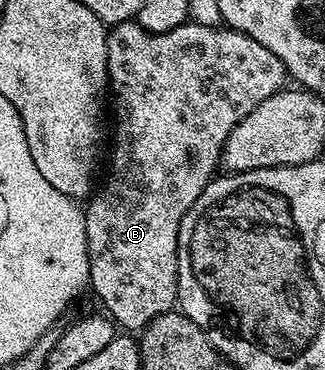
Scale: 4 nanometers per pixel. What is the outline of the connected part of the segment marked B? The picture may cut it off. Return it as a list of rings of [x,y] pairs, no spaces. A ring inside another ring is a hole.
[[[136,19],[125,20],[122,24],[112,25],[107,32],[107,70],[109,71],[109,88],[111,89],[111,112],[117,115],[117,125],[113,128],[113,161],[109,164],[109,177],[105,180],[105,188],[98,187],[96,191],[88,197],[87,203],[84,205],[85,213],[85,237],[87,238],[87,250],[89,251],[89,282],[88,287],[93,288],[95,295],[101,299],[101,304],[106,313],[111,317],[114,325],[123,327],[125,330],[133,330],[129,328],[137,328],[136,330],[144,330],[151,321],[159,318],[159,314],[174,311],[177,304],[177,247],[179,246],[179,226],[183,222],[183,218],[187,214],[187,210],[191,210],[191,206],[195,206],[195,202],[199,198],[199,194],[203,194],[203,190],[209,185],[210,180],[214,179],[215,173],[218,171],[221,162],[221,151],[227,142],[227,138],[231,134],[231,130],[235,130],[235,126],[239,122],[243,122],[243,118],[247,118],[247,114],[251,114],[251,110],[255,110],[255,106],[259,106],[259,102],[267,102],[267,98],[271,98],[271,94],[282,91],[286,87],[287,73],[285,64],[279,58],[275,58],[275,54],[271,54],[271,50],[267,50],[267,46],[259,46],[259,42],[255,42],[255,38],[247,38],[247,34],[236,32],[233,28],[224,26],[214,26],[211,24],[195,24],[186,22],[183,26],[179,26],[175,30],[171,30],[167,34],[155,34],[143,30],[137,25]]]

